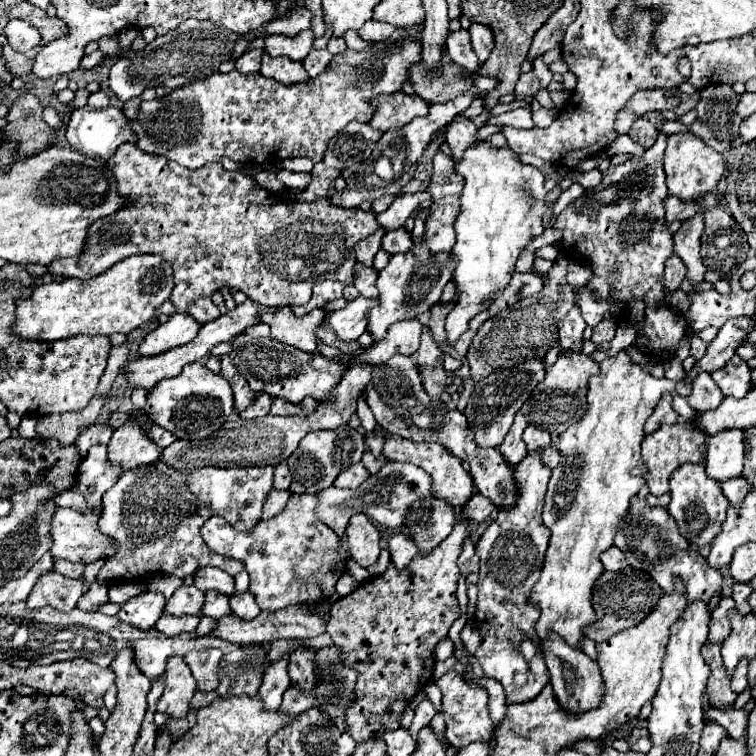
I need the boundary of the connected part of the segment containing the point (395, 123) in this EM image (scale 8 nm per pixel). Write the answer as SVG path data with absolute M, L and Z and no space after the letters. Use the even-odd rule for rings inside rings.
M404 91L374 99L374 107L376 113L370 121L370 127L376 127L380 131L400 129L408 125L414 117L428 115L430 111L430 105L420 95L408 95Z

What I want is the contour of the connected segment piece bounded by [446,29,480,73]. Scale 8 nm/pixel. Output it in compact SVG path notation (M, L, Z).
M466 29L450 33L448 41L446 41L446 47L448 47L448 55L452 57L454 63L462 65L470 73L474 73L474 71L480 69L480 63L478 63L476 55L474 55L474 49L470 45L470 35L468 35Z

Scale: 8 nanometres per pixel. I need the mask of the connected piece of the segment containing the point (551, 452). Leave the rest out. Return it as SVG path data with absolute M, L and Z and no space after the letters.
M548 447L548 449L542 453L542 461L544 461L550 469L558 467L558 463L560 463L560 451L558 451L556 447Z

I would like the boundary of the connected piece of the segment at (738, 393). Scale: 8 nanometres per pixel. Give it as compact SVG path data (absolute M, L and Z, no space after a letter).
M734 355L730 359L730 363L726 363L726 367L714 371L712 379L714 379L714 383L720 387L720 391L726 397L730 395L730 397L740 399L740 397L744 397L752 389L752 383L750 383L750 367L738 355Z

